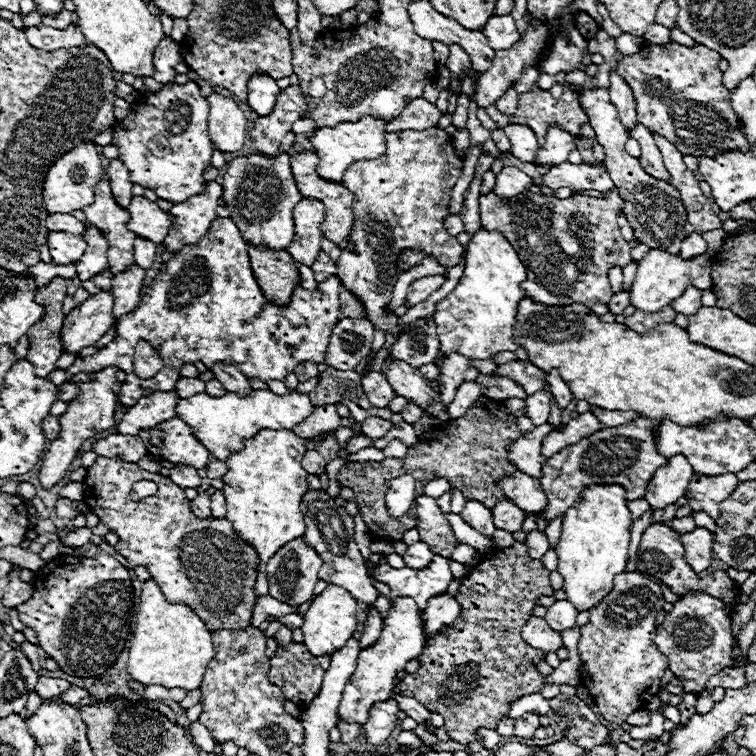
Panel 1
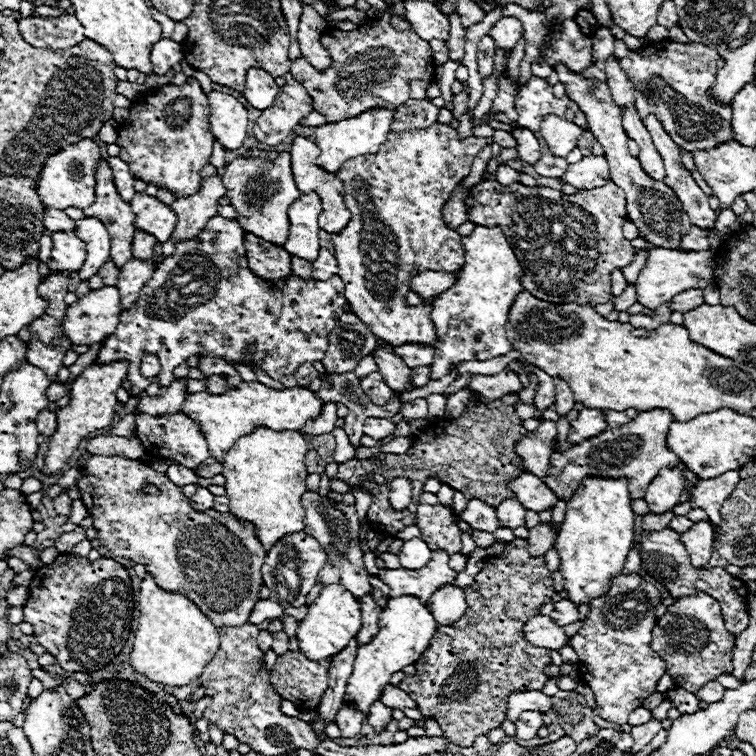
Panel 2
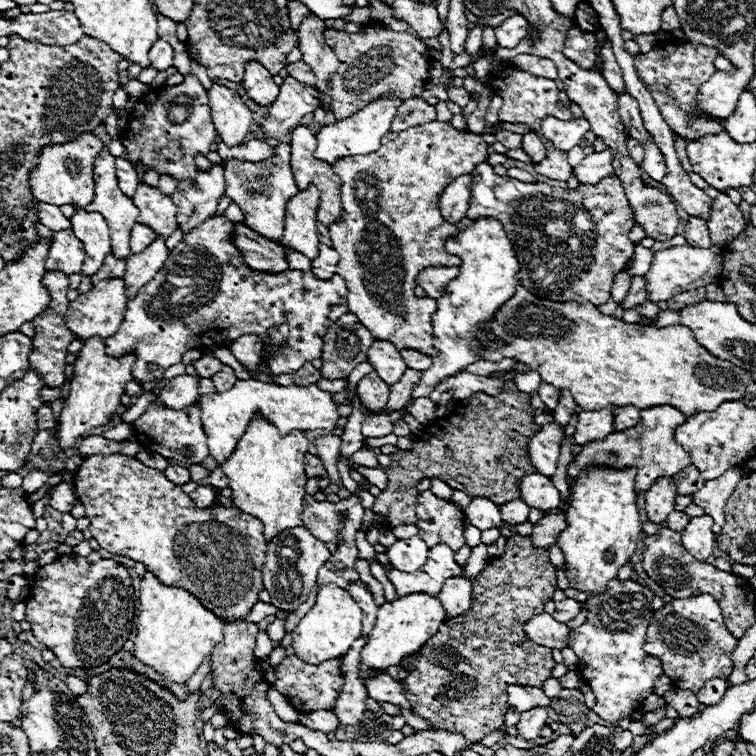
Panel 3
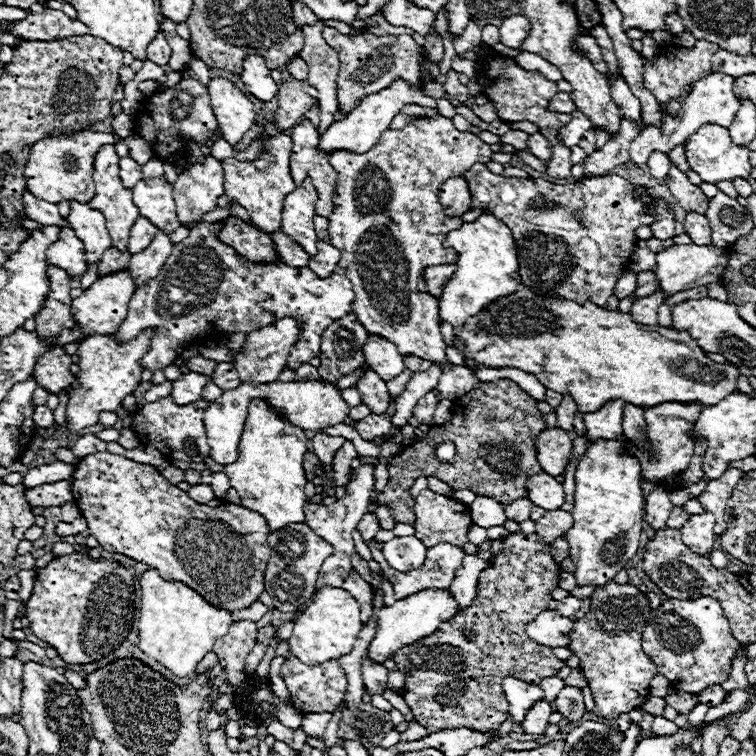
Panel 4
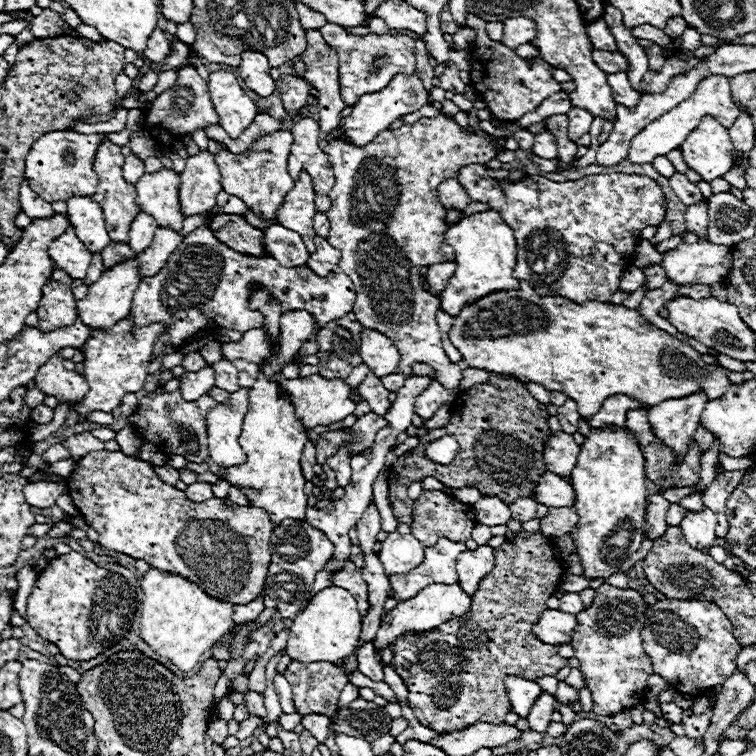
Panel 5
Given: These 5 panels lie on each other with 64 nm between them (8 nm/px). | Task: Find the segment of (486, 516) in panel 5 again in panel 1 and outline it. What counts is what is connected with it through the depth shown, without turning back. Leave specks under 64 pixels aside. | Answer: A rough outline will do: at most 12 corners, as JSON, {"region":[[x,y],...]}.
{"region":[[466,502],[460,516],[484,536],[496,526],[492,512],[480,502]]}

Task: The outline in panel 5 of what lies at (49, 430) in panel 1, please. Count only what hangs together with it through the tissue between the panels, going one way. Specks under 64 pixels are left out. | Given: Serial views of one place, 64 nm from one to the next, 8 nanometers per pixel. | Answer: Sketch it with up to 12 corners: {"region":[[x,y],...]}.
{"region":[[44,406],[32,410],[32,420],[36,424],[48,424],[54,410]]}

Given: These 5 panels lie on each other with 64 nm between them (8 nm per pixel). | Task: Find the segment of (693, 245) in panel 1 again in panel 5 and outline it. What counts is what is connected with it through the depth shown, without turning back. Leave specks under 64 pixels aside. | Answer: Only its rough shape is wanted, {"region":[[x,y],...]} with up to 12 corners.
{"region":[[706,200],[686,208],[686,230],[708,240]]}

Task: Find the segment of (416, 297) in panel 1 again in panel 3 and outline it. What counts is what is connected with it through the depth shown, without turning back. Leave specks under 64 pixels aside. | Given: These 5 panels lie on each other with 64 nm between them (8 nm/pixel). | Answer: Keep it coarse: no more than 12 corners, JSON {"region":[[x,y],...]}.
{"region":[[426,268],[416,284],[428,298],[440,298],[458,268]]}

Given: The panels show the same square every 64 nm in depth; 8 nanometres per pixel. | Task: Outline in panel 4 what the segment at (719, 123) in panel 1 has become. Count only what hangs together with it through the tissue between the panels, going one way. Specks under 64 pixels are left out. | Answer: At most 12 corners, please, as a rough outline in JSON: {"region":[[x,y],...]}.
{"region":[[716,44],[660,48],[644,60],[644,88],[666,114],[680,112],[712,74]]}

